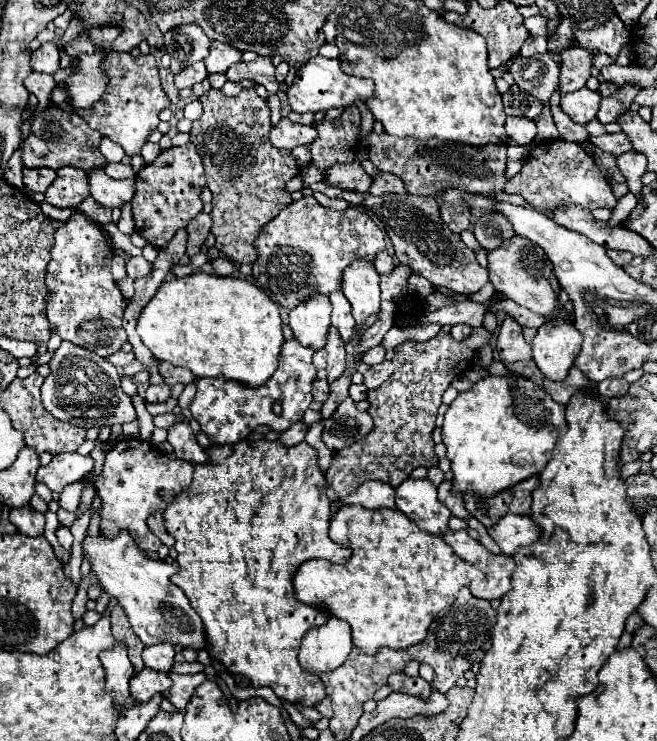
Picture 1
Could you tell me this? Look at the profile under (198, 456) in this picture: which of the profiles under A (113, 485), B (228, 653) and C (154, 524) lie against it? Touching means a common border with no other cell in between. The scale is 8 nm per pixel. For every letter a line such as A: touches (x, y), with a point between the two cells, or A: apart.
A: touches (185, 460)
B: touches (205, 462)
C: apart

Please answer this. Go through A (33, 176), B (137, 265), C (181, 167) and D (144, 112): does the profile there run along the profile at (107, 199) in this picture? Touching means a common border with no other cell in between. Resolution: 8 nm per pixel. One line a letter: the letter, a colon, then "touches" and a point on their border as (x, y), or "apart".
A: apart
B: apart
C: touches (134, 190)
D: apart

